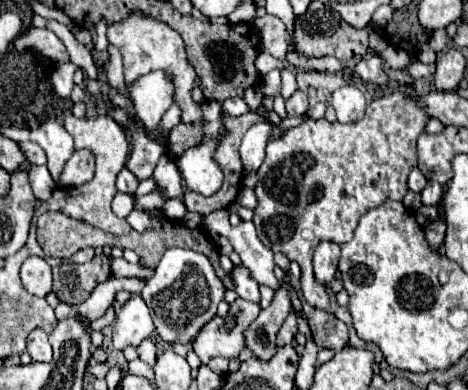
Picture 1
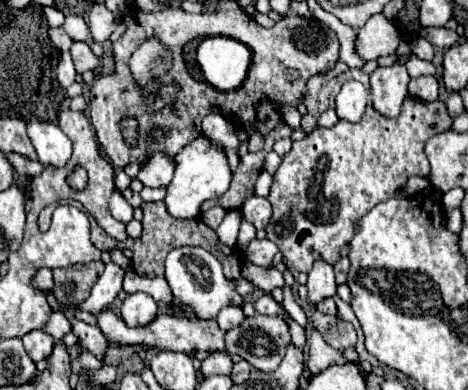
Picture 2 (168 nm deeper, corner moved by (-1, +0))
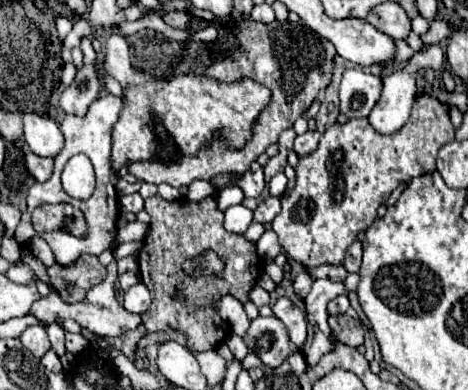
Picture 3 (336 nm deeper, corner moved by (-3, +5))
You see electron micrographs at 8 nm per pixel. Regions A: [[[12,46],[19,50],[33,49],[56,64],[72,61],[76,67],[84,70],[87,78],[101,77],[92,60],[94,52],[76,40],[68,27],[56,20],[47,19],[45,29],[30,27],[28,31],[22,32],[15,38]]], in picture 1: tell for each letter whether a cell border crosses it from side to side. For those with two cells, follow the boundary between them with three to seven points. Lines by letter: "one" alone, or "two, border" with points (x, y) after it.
A: two, border (46, 28), (64, 44), (69, 60)

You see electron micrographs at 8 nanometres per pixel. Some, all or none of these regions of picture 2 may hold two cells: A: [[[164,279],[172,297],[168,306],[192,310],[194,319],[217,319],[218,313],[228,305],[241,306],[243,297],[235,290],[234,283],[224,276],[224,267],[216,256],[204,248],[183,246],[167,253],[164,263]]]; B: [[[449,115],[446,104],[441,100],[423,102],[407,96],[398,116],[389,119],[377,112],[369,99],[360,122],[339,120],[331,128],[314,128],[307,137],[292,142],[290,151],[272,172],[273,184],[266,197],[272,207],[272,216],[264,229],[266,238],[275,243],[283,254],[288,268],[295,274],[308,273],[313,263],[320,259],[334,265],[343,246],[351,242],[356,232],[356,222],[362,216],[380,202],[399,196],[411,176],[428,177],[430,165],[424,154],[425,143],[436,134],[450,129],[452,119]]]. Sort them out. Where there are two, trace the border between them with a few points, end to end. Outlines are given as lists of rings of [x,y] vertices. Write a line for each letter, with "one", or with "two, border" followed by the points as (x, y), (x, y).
A: one
B: one

